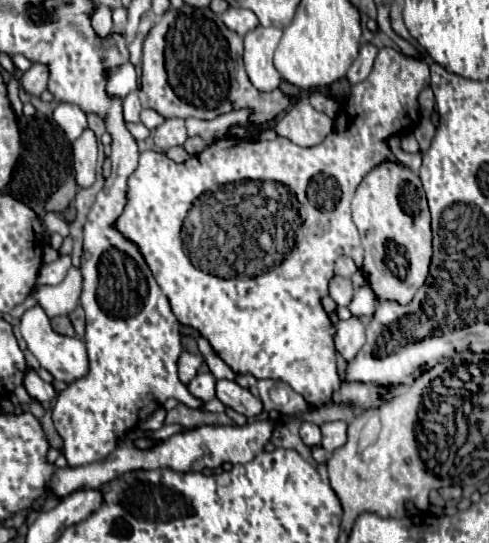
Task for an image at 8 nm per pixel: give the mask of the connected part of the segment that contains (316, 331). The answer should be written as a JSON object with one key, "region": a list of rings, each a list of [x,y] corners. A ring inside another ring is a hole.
{"region":[[[383,47],[383,49],[379,49],[379,55],[377,55],[377,59],[375,59],[375,65],[373,65],[371,75],[369,75],[365,81],[355,83],[355,85],[351,87],[351,95],[349,95],[349,99],[347,99],[347,103],[345,103],[345,109],[341,109],[339,115],[335,117],[333,131],[331,131],[319,145],[313,145],[313,147],[299,147],[299,145],[291,143],[291,141],[285,139],[285,137],[275,137],[273,141],[253,141],[253,143],[251,143],[251,141],[243,141],[243,139],[235,139],[235,137],[223,137],[223,139],[211,143],[211,145],[209,145],[205,151],[201,151],[199,155],[189,157],[185,163],[175,163],[175,161],[171,161],[165,153],[157,153],[157,151],[145,151],[145,153],[141,153],[137,169],[129,175],[129,181],[127,181],[127,185],[129,185],[129,189],[127,189],[127,203],[125,203],[123,213],[121,213],[119,219],[117,219],[115,227],[117,227],[117,231],[119,231],[125,239],[129,239],[131,243],[135,243],[135,245],[139,247],[139,251],[141,251],[141,255],[145,257],[149,269],[153,271],[153,277],[157,279],[157,285],[161,287],[161,291],[163,291],[165,297],[169,299],[171,309],[173,309],[175,317],[179,319],[179,323],[197,329],[197,331],[211,343],[213,351],[225,361],[225,365],[229,365],[237,375],[251,373],[255,379],[281,379],[281,381],[289,383],[289,385],[293,387],[293,391],[297,391],[299,395],[303,395],[307,403],[317,405],[317,407],[329,403],[331,393],[333,393],[335,389],[339,389],[339,381],[341,381],[341,379],[339,379],[337,367],[335,367],[335,345],[333,345],[333,339],[331,339],[331,319],[327,317],[327,313],[325,313],[323,307],[321,307],[321,297],[327,295],[327,283],[329,283],[329,279],[333,277],[333,263],[335,263],[335,259],[337,259],[339,255],[343,255],[343,253],[349,253],[355,245],[359,245],[359,231],[357,231],[357,227],[355,227],[355,223],[353,223],[353,219],[351,219],[351,209],[349,209],[351,199],[353,199],[353,193],[355,193],[357,185],[363,181],[363,177],[365,177],[373,167],[377,167],[377,165],[381,165],[381,163],[385,163],[385,161],[395,161],[395,163],[399,163],[399,161],[395,159],[395,155],[391,153],[391,149],[389,149],[389,145],[387,145],[387,139],[393,137],[395,133],[403,133],[403,131],[407,131],[407,129],[415,129],[415,125],[419,123],[419,93],[421,93],[427,85],[429,85],[429,67],[427,67],[427,63],[425,63],[423,59],[403,55],[401,51],[395,51],[395,49],[391,49],[391,47]],[[299,203],[301,203],[301,209],[303,209],[303,207],[309,207],[309,209],[311,209],[311,207],[329,207],[327,211],[331,213],[331,217],[325,215],[325,213],[321,213],[321,215],[317,215],[319,221],[317,221],[317,217],[315,217],[313,221],[309,221],[309,213],[311,213],[311,211],[307,211],[307,217],[301,215],[301,219],[303,219],[303,231],[305,231],[305,233],[301,233],[301,235],[303,235],[303,237],[301,237],[301,235],[299,235],[299,227],[301,227]],[[227,235],[245,235],[247,241],[249,241],[249,239],[253,241],[253,239],[259,239],[259,237],[261,237],[263,241],[265,241],[265,239],[285,239],[285,257],[291,259],[291,275],[289,275],[289,271],[287,271],[287,267],[285,267],[285,261],[287,261],[287,259],[283,259],[283,263],[279,263],[279,267],[275,267],[275,269],[271,269],[271,271],[259,275],[259,279],[215,279],[215,275],[207,275],[207,273],[203,273],[203,271],[195,271],[195,267],[191,267],[191,263],[199,265],[201,259],[207,259],[207,257],[221,257],[221,245],[229,239]],[[293,243],[297,245],[297,255],[291,253]]]}

